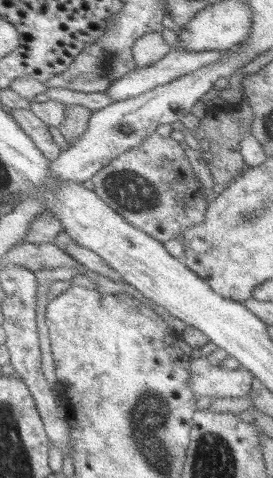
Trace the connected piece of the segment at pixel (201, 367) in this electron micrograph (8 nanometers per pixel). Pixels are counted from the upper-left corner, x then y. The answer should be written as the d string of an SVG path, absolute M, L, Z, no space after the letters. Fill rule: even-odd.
M206 356L189 359L188 388L190 388L190 391L192 391L192 394L197 399L203 396L218 399L248 396L252 378L251 374L243 370L240 366L235 370L227 370L210 364Z

